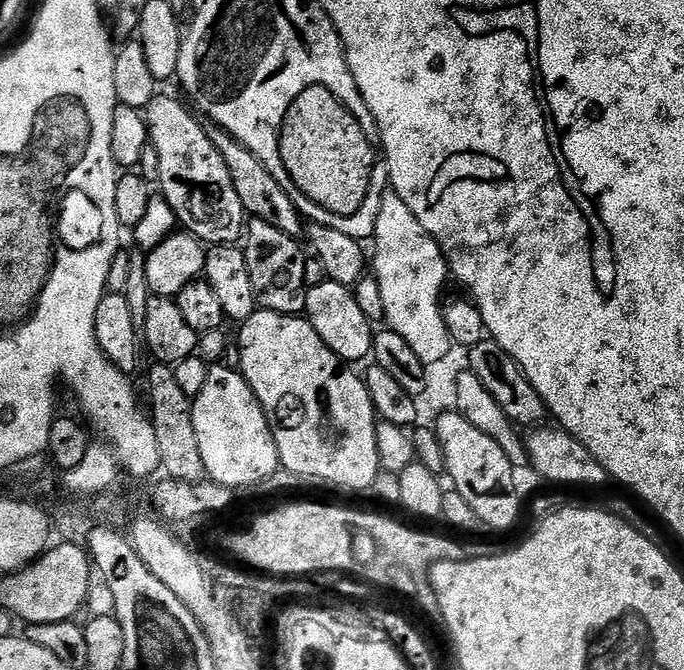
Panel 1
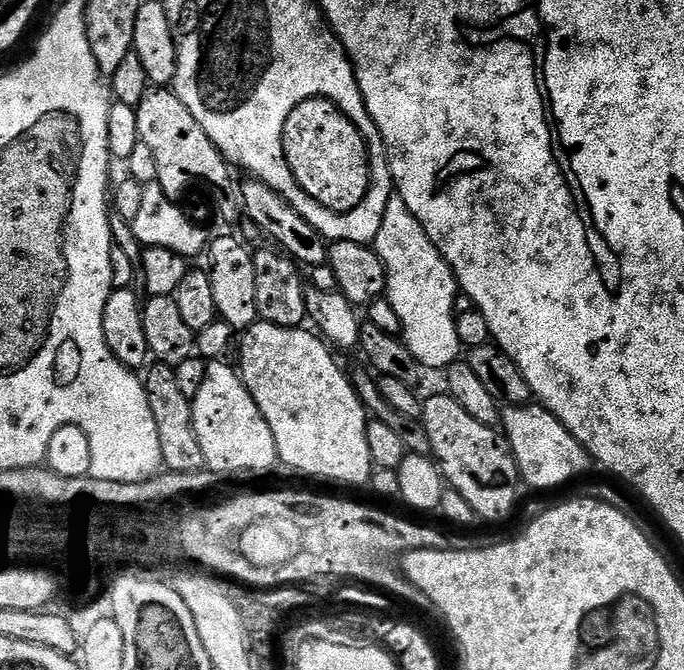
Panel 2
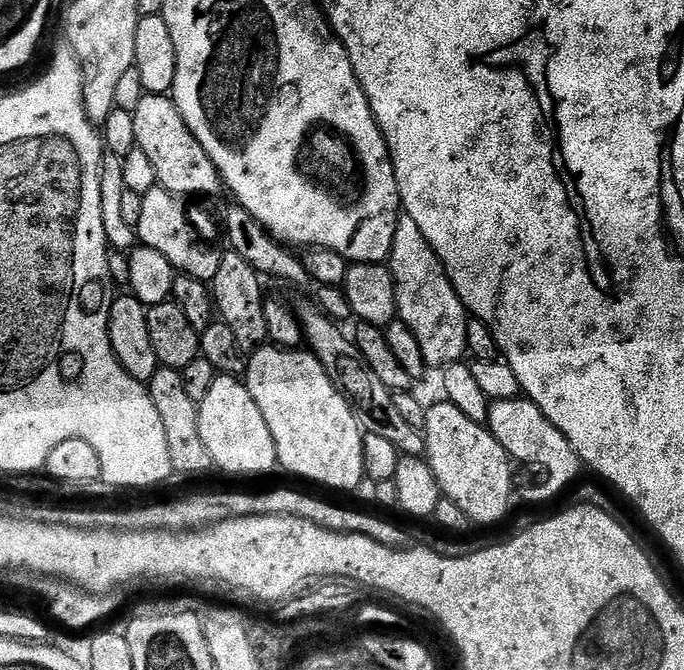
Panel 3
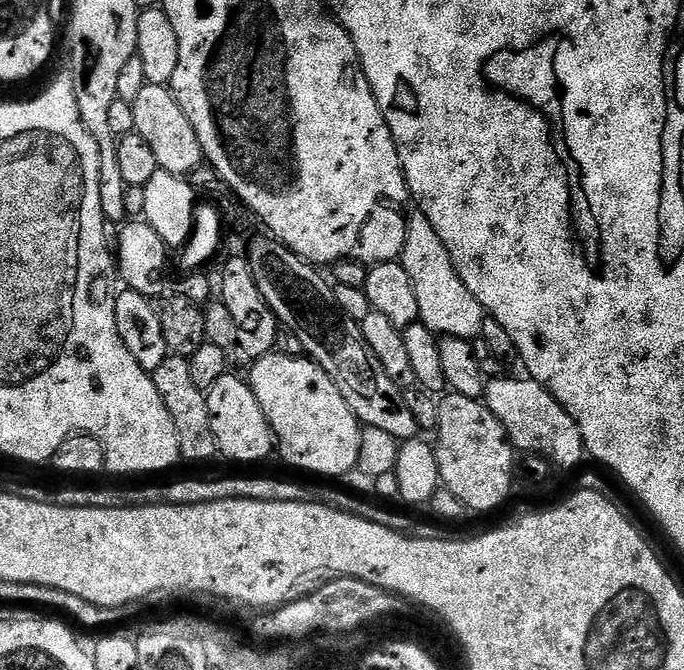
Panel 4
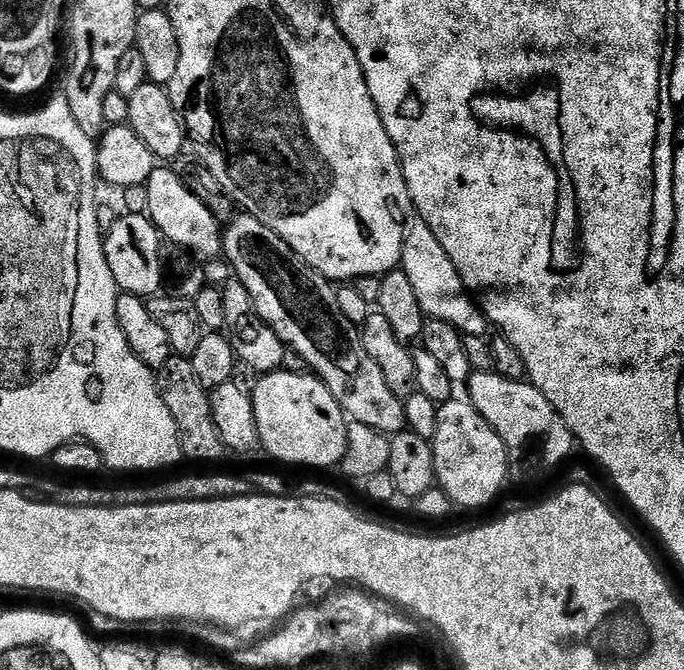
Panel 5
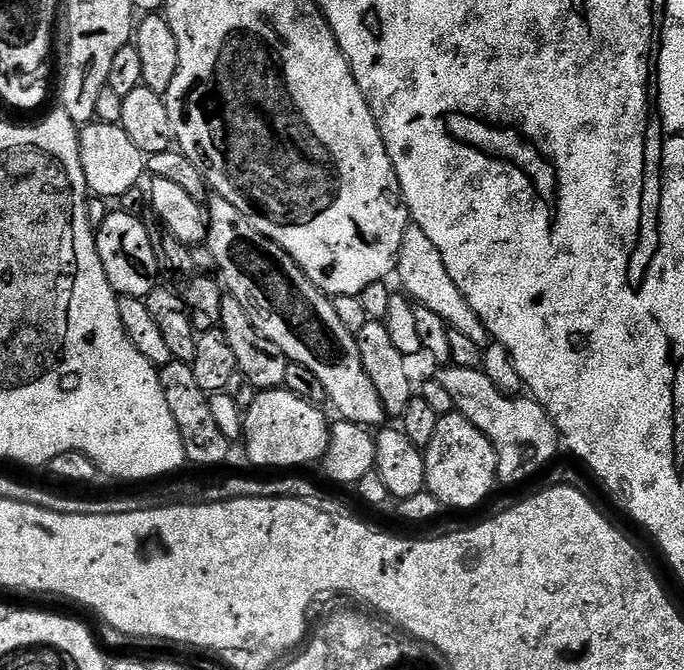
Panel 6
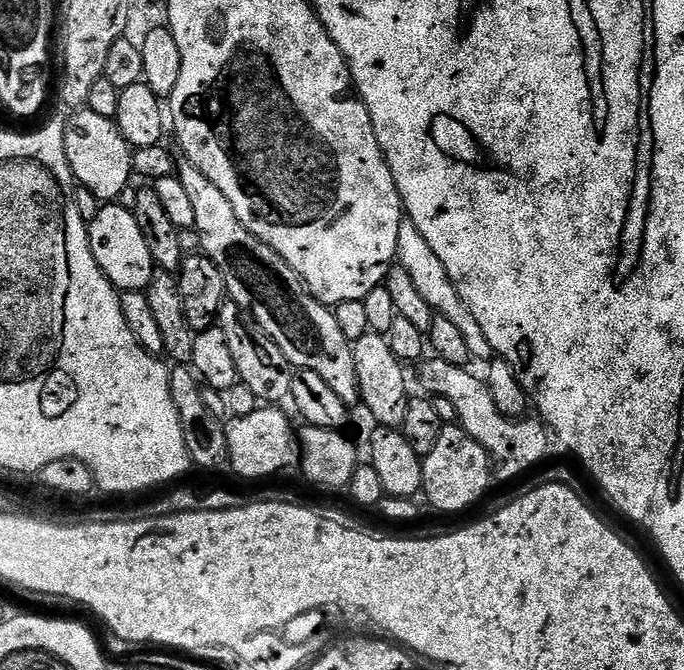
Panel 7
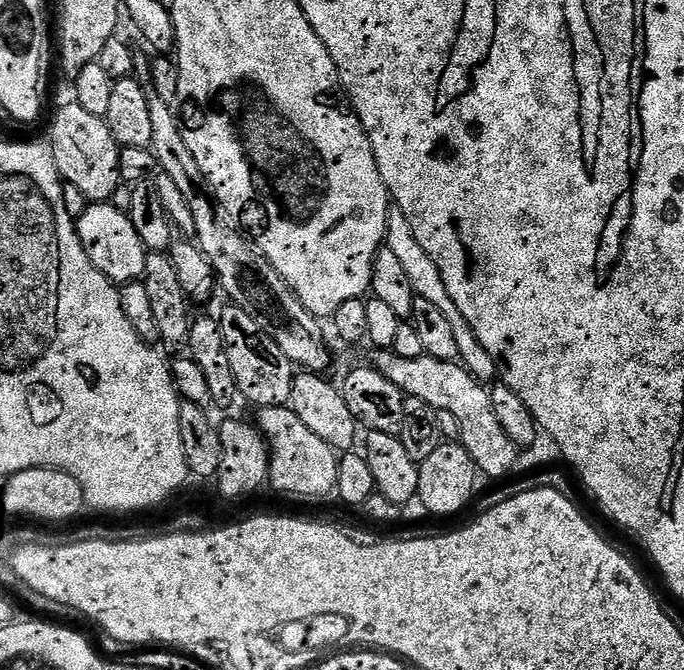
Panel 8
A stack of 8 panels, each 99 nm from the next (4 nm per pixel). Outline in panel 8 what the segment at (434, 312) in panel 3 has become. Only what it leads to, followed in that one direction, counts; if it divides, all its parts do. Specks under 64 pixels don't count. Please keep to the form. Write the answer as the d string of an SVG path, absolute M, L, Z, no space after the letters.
M395 206L389 207L388 210L386 247L394 250L398 262L406 269L406 274L410 278L410 286L414 286L417 297L427 300L431 305L438 306L438 309L442 310L443 317L450 322L460 351L459 363L463 364L477 380L489 382L488 380L493 379L492 381L495 381L498 376L498 362L490 354L490 350L486 350L486 346L482 346L482 342L478 342L474 330L470 330L470 322L466 322L466 318L462 318L462 310L458 310L458 306L454 306L454 298L450 298L450 293L446 290L446 282L442 282L442 274L438 270L438 266L434 266L434 258L430 258L430 254L426 254L426 250L422 250L418 238L414 238L414 226L410 226L410 218L406 218L406 214L402 214L402 210Z

